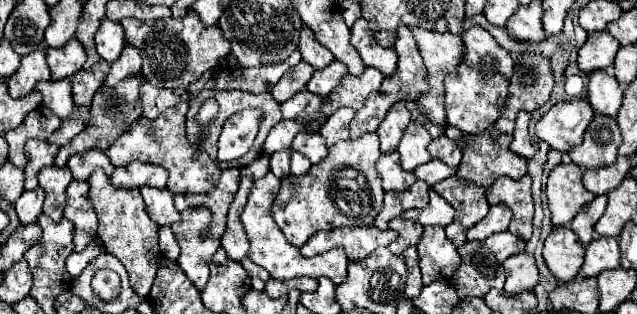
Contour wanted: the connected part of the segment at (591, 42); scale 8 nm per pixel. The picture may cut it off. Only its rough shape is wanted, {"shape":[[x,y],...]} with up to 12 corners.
{"shape":[[594,32],[578,52],[584,74],[614,64],[620,44]]}

